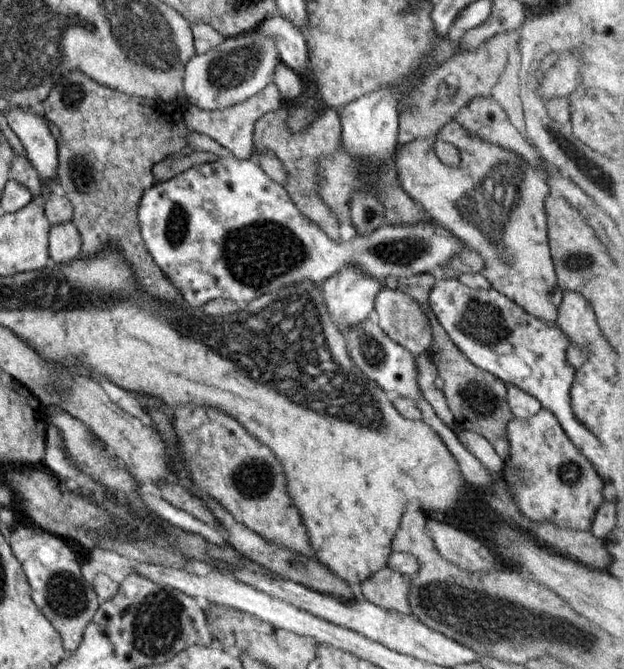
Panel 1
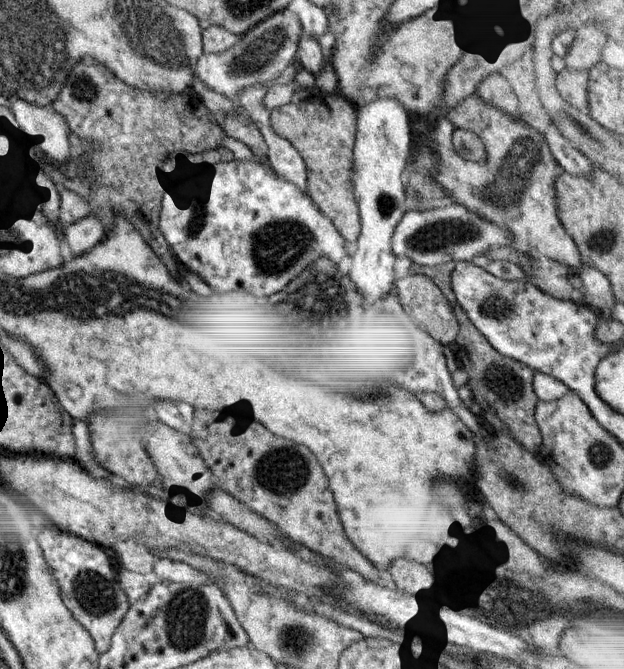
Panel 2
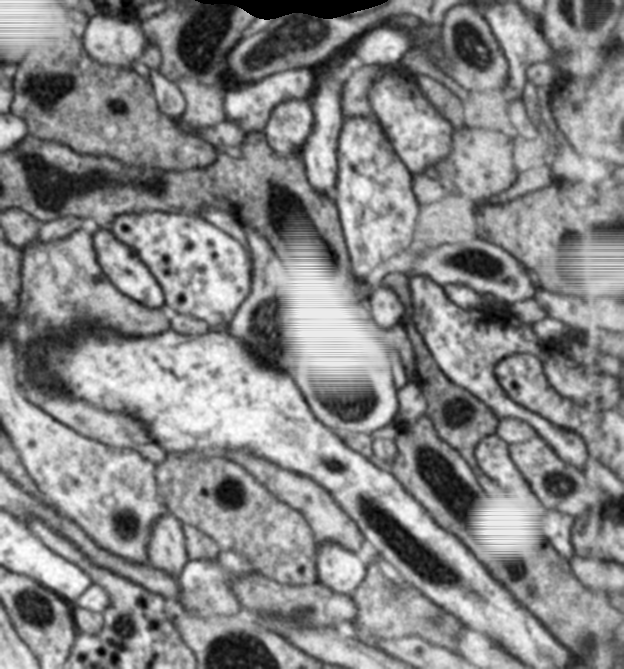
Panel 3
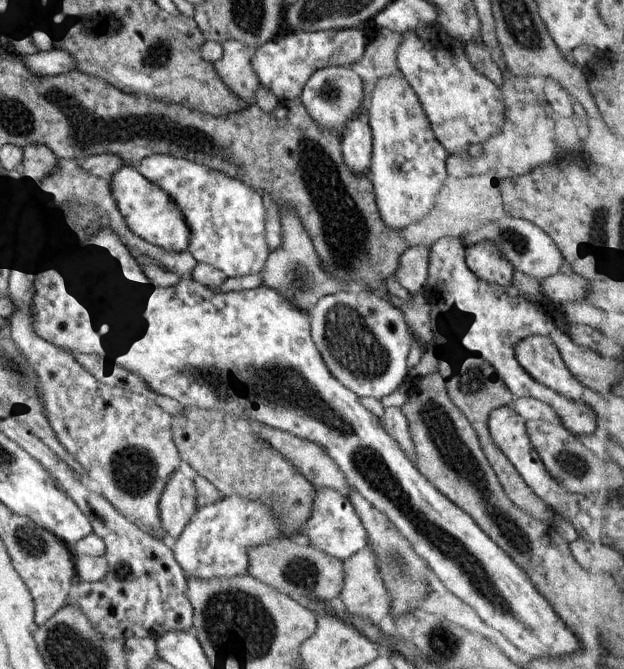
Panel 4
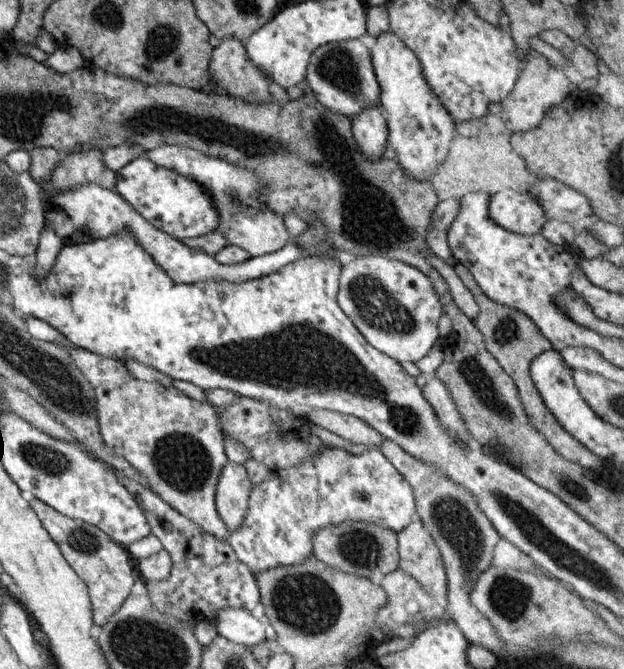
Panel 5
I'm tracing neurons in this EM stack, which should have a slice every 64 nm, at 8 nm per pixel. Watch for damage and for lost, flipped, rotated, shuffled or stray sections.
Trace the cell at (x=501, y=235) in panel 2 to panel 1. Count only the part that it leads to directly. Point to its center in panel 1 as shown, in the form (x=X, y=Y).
(x=224, y=230)

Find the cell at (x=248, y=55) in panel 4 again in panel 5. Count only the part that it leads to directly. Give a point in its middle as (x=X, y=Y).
(x=230, y=70)

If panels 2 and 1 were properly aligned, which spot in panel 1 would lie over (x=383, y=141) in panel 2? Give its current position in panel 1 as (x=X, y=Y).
(x=371, y=151)

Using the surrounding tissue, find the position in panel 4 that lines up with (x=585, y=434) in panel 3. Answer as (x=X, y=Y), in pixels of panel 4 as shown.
(x=596, y=416)

